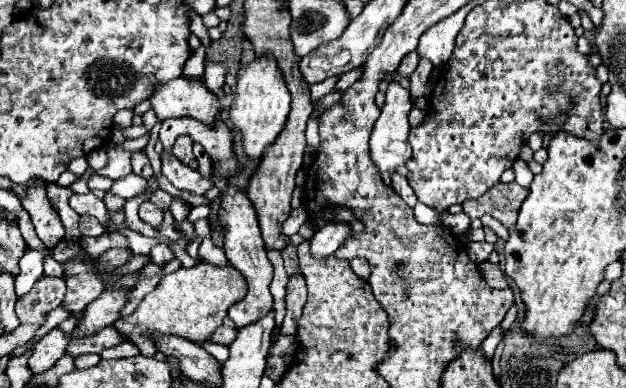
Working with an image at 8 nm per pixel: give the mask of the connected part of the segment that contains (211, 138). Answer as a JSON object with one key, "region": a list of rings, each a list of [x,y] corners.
{"region":[[[169,118],[161,122],[159,140],[167,152],[171,152],[171,146],[177,140],[177,136],[183,134],[189,136],[193,142],[203,144],[213,164],[221,160],[221,172],[225,172],[225,176],[231,178],[235,174],[237,162],[233,160],[233,150],[231,150],[233,136],[221,120],[215,120],[215,124],[205,124],[193,118]]]}

